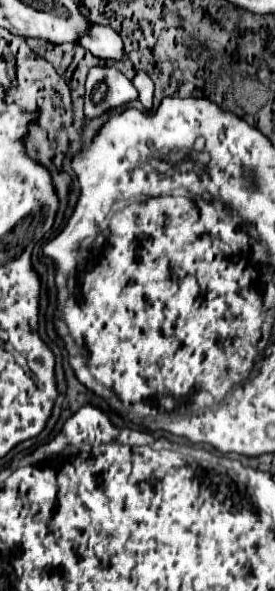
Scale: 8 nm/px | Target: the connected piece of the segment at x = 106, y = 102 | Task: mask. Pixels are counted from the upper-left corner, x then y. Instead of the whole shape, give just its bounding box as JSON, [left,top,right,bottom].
[84,68,138,118]

